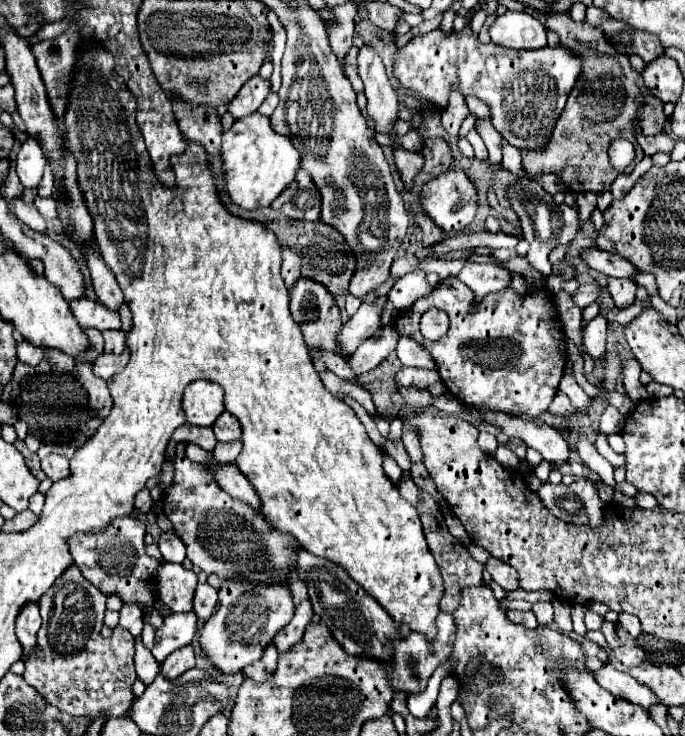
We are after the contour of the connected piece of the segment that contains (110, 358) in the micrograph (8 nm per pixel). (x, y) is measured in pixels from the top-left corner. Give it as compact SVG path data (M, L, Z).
M126 346L120 355L103 352L92 364L92 371L104 380L109 380L114 374L121 372L130 359L130 349Z

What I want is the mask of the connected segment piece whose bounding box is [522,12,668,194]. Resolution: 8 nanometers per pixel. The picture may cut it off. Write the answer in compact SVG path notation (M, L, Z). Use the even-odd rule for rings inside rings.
M548 12L546 14L546 26L560 36L560 42L564 46L572 48L578 56L582 56L584 68L582 68L582 74L580 74L578 82L574 84L574 90L568 96L566 108L562 110L562 114L560 114L560 118L558 118L558 122L552 130L550 140L540 150L522 150L522 166L530 174L540 174L540 172L558 174L566 182L566 186L572 194L580 194L580 192L588 192L588 190L596 192L596 194L602 194L602 192L610 190L610 184L614 182L614 178L618 174L632 174L632 170L636 166L636 160L642 160L644 152L642 152L640 144L636 142L636 136L638 134L654 136L654 134L664 130L664 124L668 120L666 114L664 114L664 102L660 102L660 98L656 98L654 94L650 94L650 90L646 90L642 74L632 70L626 56L620 54L610 42L606 42L606 36L602 34L602 28L592 26L586 20L576 22L576 20L572 20L572 16L568 12L558 12L558 14ZM638 102L644 102L644 108L638 108ZM614 138L626 138L636 148L636 158L622 172L614 170L610 166L610 160L608 160L608 146Z

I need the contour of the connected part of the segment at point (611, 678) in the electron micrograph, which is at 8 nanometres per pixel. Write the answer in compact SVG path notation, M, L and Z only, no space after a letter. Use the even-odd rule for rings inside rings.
M606 664L598 672L594 672L594 678L602 688L610 690L612 694L616 694L616 696L620 696L620 698L624 698L628 702L640 704L646 710L650 706L654 706L654 704L660 704L658 696L648 686L642 686L640 682L636 682L628 674L622 674L622 672L614 670L610 664Z

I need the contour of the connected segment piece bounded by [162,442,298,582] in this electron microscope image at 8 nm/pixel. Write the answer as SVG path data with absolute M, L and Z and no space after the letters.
M185 442L178 443L178 453L182 456L176 458L174 466L174 480L172 484L164 490L164 514L172 520L176 534L184 540L188 548L188 558L192 560L194 566L204 570L206 574L216 572L220 580L226 578L250 578L256 582L276 582L284 580L294 572L294 562L296 562L296 552L294 546L298 544L296 538L290 538L290 534L284 534L276 530L274 526L266 524L266 518L262 514L254 514L250 506L244 506L244 502L234 502L214 480L212 470L202 464L202 469L198 462L188 460L185 454Z

